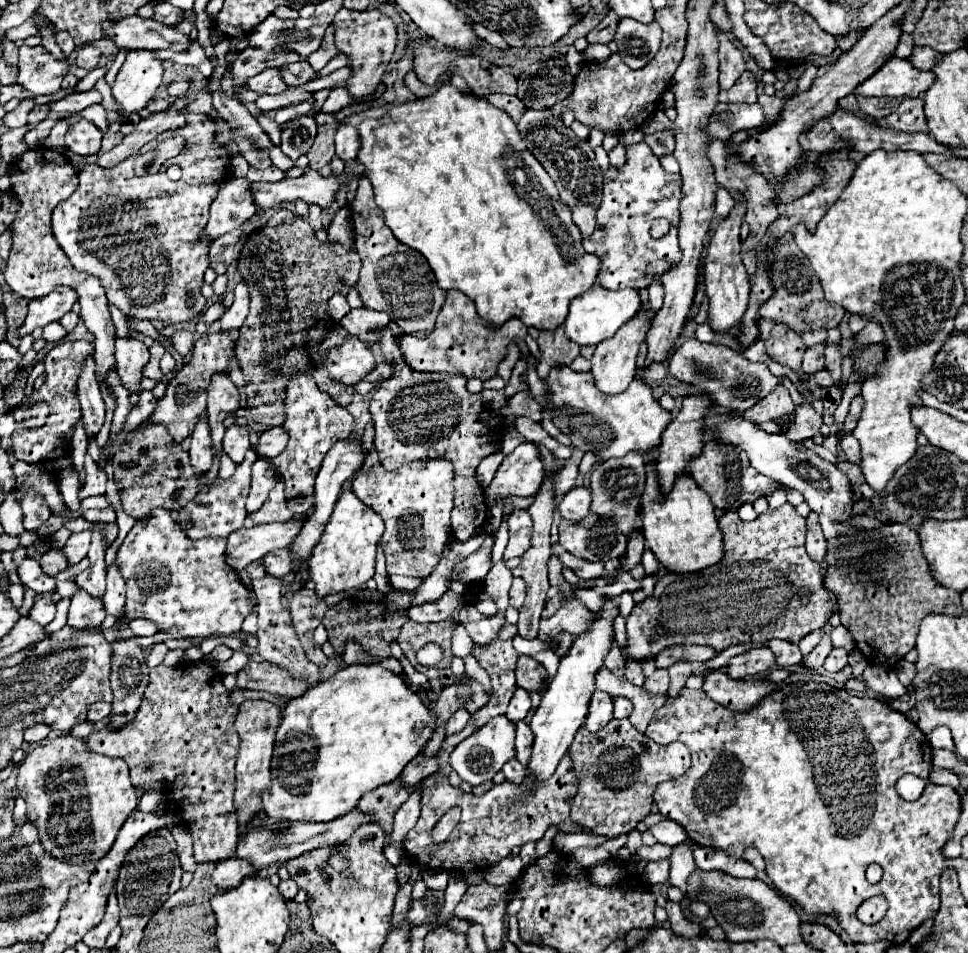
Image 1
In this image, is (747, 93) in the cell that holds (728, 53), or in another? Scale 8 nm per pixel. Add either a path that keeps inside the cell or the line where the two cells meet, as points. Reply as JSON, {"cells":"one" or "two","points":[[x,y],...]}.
{"cells":"two","points":[[720,90],[730,89],[730,86],[733,86],[735,84],[735,81],[737,81],[737,79],[741,76],[741,73],[744,73],[746,70]]}

